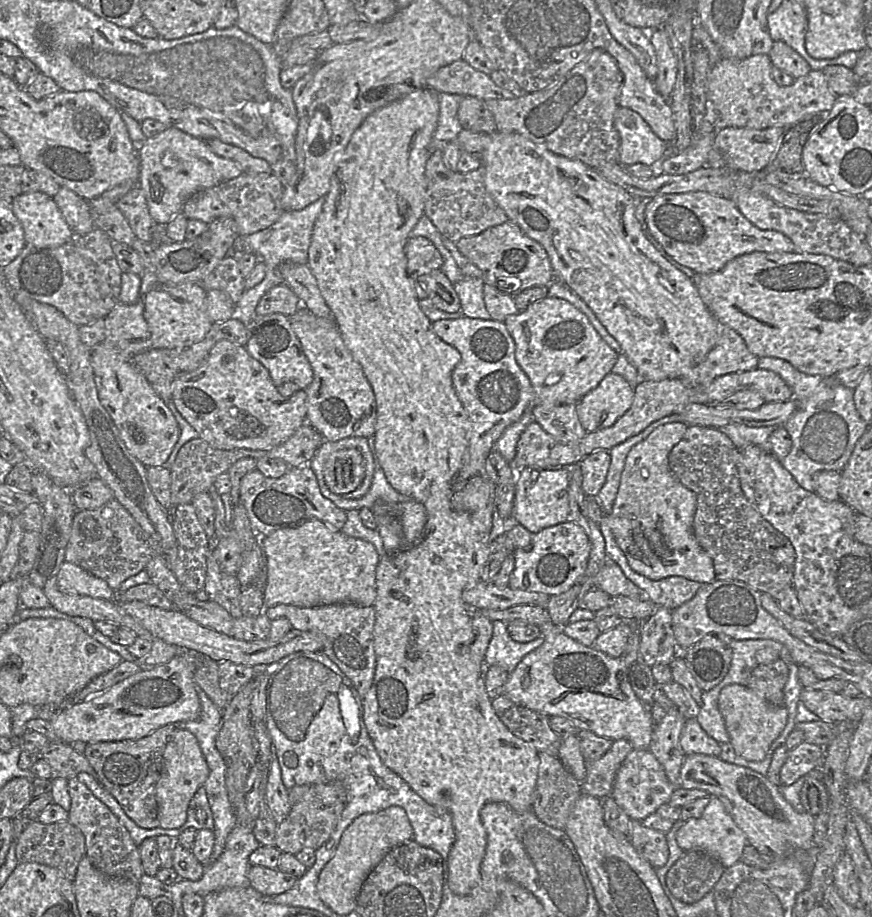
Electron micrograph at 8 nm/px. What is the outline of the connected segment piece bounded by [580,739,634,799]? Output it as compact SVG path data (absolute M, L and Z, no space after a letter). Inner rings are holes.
M616 740L598 760L586 762L586 777L580 783L582 792L601 799L611 796L617 771L633 749L627 740Z

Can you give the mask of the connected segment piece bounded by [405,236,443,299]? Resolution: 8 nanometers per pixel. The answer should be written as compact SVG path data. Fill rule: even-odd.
M411 236L405 245L405 256L407 273L414 281L417 298L428 298L419 277L442 268L441 253L428 238Z

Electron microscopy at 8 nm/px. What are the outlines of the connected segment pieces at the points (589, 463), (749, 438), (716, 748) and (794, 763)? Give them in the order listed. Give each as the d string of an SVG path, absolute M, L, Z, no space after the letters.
M606 450L594 451L579 462L582 490L586 496L597 496L605 483L610 462L611 457Z
M730 423L716 428L725 433L739 450L749 445L757 445L764 451L771 452L770 436L775 427L777 426L754 427Z
M694 715L687 717L680 736L680 746L685 756L704 754L718 757L721 753L720 745L703 730Z
M803 741L792 750L788 750L786 761L780 771L781 785L789 786L820 768L825 756L824 749Z

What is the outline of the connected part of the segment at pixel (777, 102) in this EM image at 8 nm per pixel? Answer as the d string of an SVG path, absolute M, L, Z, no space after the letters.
M757 54L742 60L719 59L707 80L707 99L718 117L720 127L765 129L791 126L803 118L829 112L837 96L830 89L823 70L810 70L794 79L789 86L780 86L772 78L769 55Z

